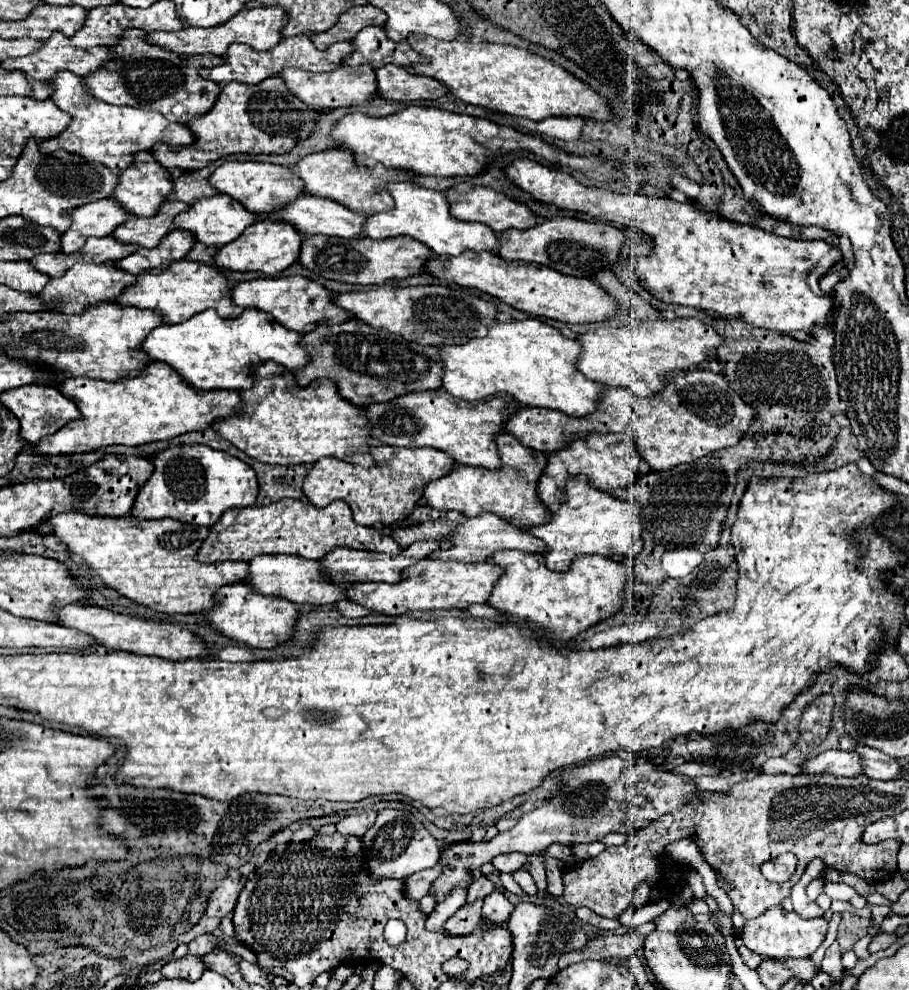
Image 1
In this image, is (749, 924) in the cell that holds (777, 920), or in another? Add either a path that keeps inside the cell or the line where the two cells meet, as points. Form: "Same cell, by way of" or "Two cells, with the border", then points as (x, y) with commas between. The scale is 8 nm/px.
Same cell, by way of (756, 922)

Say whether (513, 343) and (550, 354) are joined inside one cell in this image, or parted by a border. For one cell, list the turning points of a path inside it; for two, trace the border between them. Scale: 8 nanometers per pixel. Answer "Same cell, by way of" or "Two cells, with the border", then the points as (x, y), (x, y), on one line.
Same cell, by way of (520, 348)

